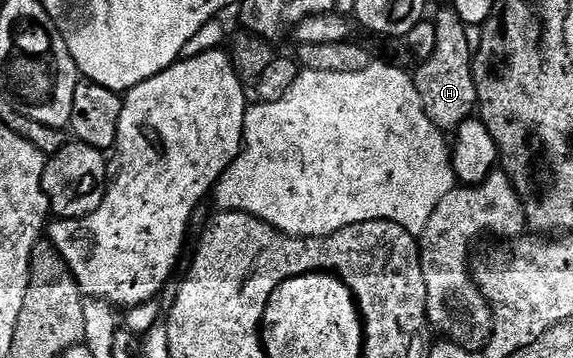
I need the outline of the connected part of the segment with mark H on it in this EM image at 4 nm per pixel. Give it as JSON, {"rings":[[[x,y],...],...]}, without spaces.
{"rings":[[[450,28],[450,33],[445,33],[445,31],[438,32],[437,49],[432,57],[422,64],[425,66],[421,69],[421,77],[419,76],[419,88],[421,96],[425,98],[425,109],[429,113],[429,118],[442,131],[456,131],[463,122],[470,120],[474,116],[475,110],[479,105],[477,100],[477,79],[475,76],[475,49],[469,46],[468,39],[457,29],[460,28]]]}

